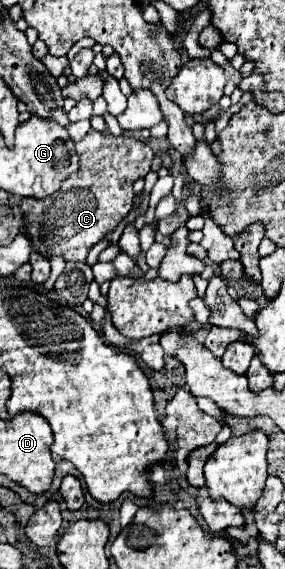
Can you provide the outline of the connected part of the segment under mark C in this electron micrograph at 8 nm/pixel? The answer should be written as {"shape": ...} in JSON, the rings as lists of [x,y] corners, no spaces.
{"shape":[[[90,129],[88,135],[76,143],[80,167],[72,173],[48,199],[22,199],[20,211],[24,215],[24,229],[32,243],[32,251],[46,259],[60,255],[64,261],[86,261],[88,251],[130,213],[134,203],[132,183],[146,177],[154,153],[136,137],[104,137]]]}

